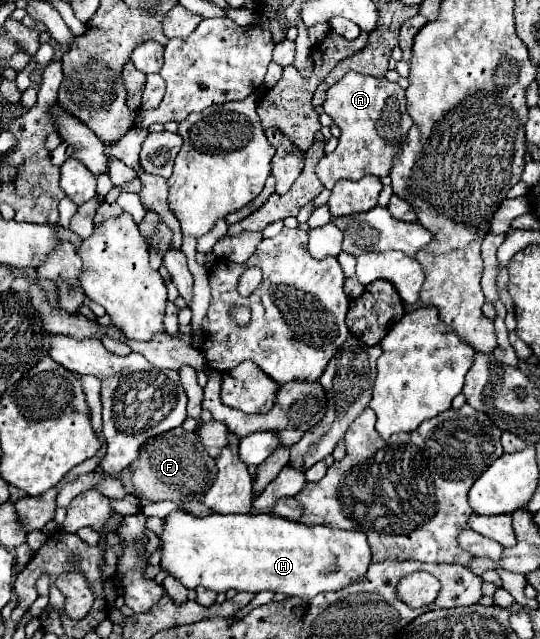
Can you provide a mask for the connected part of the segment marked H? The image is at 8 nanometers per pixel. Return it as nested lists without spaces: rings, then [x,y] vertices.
[[[172,511],[162,521],[164,521],[164,529],[158,535],[158,539],[160,539],[160,569],[166,571],[168,575],[172,575],[174,579],[178,579],[186,589],[196,589],[198,585],[204,585],[206,589],[212,589],[216,593],[226,593],[228,589],[250,591],[250,593],[274,591],[274,593],[284,593],[288,597],[296,595],[296,597],[302,597],[304,601],[310,601],[312,597],[316,597],[322,591],[338,591],[338,589],[350,585],[352,581],[362,577],[370,565],[370,547],[368,547],[366,535],[362,531],[342,531],[342,529],[330,529],[330,527],[322,527],[322,525],[308,527],[304,523],[288,521],[288,519],[282,519],[278,515],[220,515],[220,513],[210,513],[208,517],[192,517],[186,511]]]

